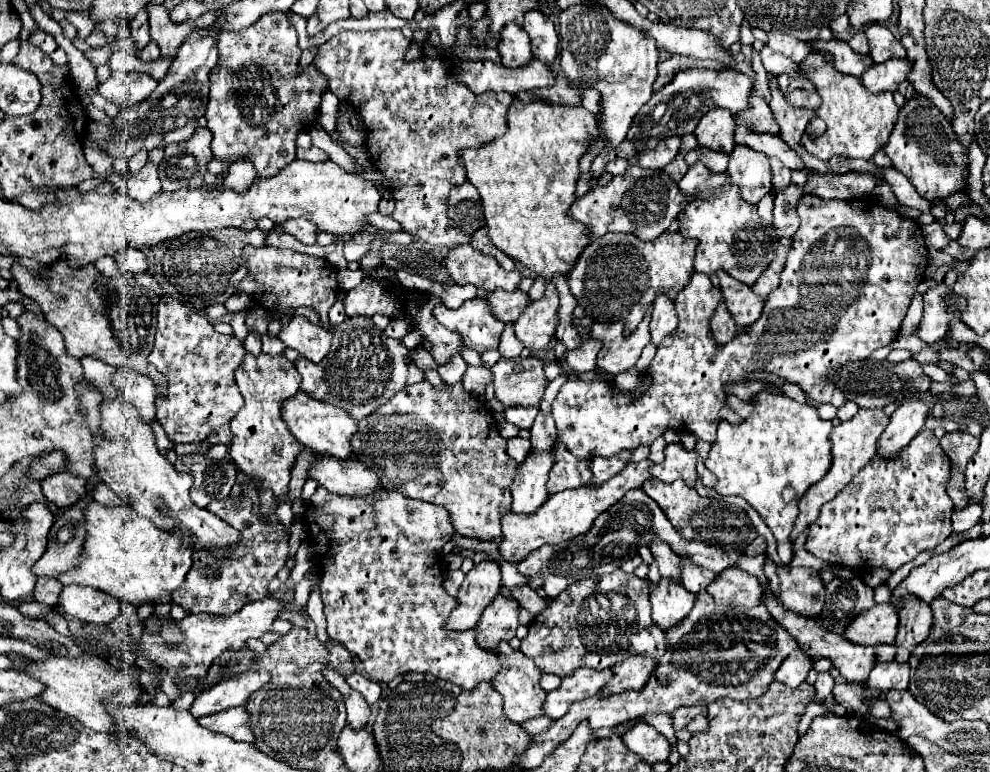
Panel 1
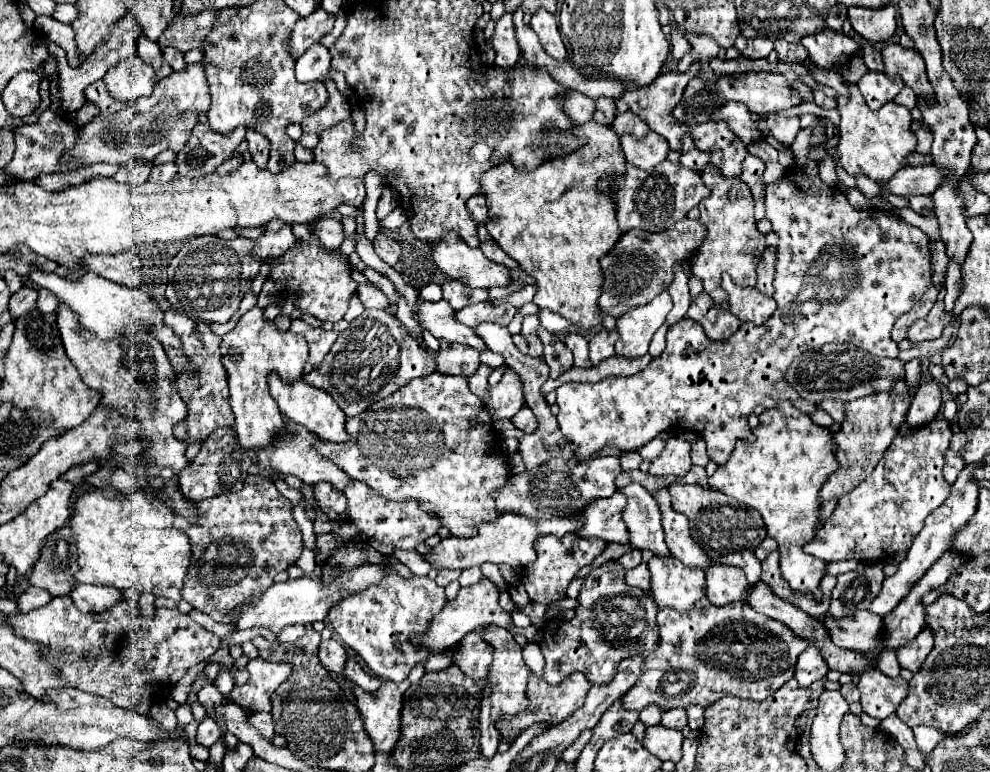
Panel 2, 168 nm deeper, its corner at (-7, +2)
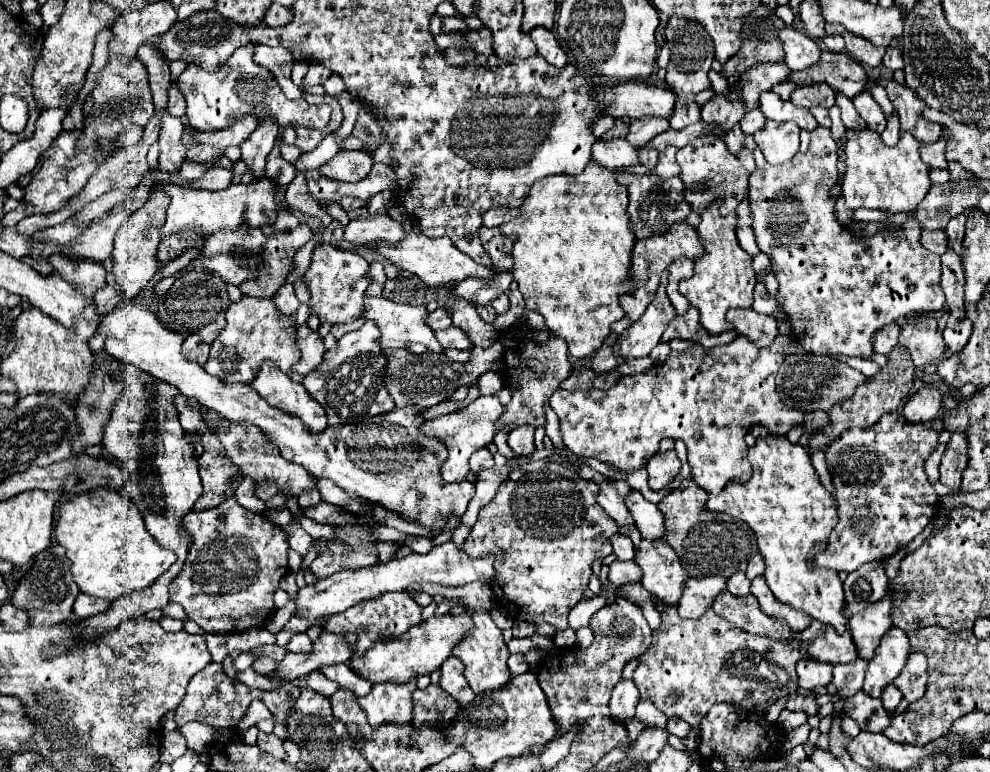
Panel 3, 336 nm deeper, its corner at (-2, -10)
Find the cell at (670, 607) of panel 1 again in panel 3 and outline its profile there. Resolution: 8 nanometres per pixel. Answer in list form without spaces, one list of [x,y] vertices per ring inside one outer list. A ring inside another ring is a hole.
[[[642,539],[636,549],[634,561],[642,567],[644,589],[656,593],[664,603],[676,605],[682,593],[682,583],[688,579],[688,573],[680,565],[672,547],[664,539]]]

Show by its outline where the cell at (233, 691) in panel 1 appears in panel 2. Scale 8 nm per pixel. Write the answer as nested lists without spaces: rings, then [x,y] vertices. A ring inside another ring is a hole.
[[[261,657],[251,659],[247,665],[249,681],[235,685],[231,699],[249,711],[271,711],[271,693],[291,675],[289,663],[269,663]]]

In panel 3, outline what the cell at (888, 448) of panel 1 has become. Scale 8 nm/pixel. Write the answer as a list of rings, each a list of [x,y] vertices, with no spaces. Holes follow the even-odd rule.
[[[926,385],[906,401],[902,415],[910,423],[928,423],[938,417],[940,409],[942,409],[942,393],[934,385]]]

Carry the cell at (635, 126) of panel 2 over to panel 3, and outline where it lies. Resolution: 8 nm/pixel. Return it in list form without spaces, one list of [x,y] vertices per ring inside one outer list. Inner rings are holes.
[[[642,117],[630,123],[630,131],[628,131],[628,141],[634,147],[642,147],[646,145],[652,137],[656,137],[660,131],[668,129],[668,121],[662,117]]]

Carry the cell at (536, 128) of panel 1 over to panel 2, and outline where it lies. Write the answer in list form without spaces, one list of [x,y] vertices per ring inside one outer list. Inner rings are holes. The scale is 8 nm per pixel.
[[[593,119],[583,125],[575,125],[573,133],[577,137],[587,137],[587,143],[575,149],[573,153],[543,161],[533,171],[517,169],[507,159],[505,163],[495,165],[493,169],[487,169],[487,173],[481,175],[481,189],[487,195],[487,231],[501,245],[501,249],[509,257],[513,257],[525,273],[529,273],[535,279],[537,293],[533,297],[533,303],[539,309],[549,309],[553,313],[563,315],[565,319],[571,319],[572,324],[581,327],[583,332],[601,323],[597,307],[597,297],[601,293],[599,259],[611,251],[611,247],[621,235],[621,229],[617,227],[615,219],[615,203],[611,197],[601,195],[597,191],[597,181],[607,173],[623,175],[625,155],[621,153],[617,133],[611,127],[601,125]]]

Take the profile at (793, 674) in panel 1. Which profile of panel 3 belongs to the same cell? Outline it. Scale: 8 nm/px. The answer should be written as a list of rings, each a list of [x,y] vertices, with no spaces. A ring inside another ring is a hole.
[[[816,659],[798,661],[796,671],[798,671],[798,683],[804,689],[814,689],[818,685],[828,685],[832,681],[832,665]]]

